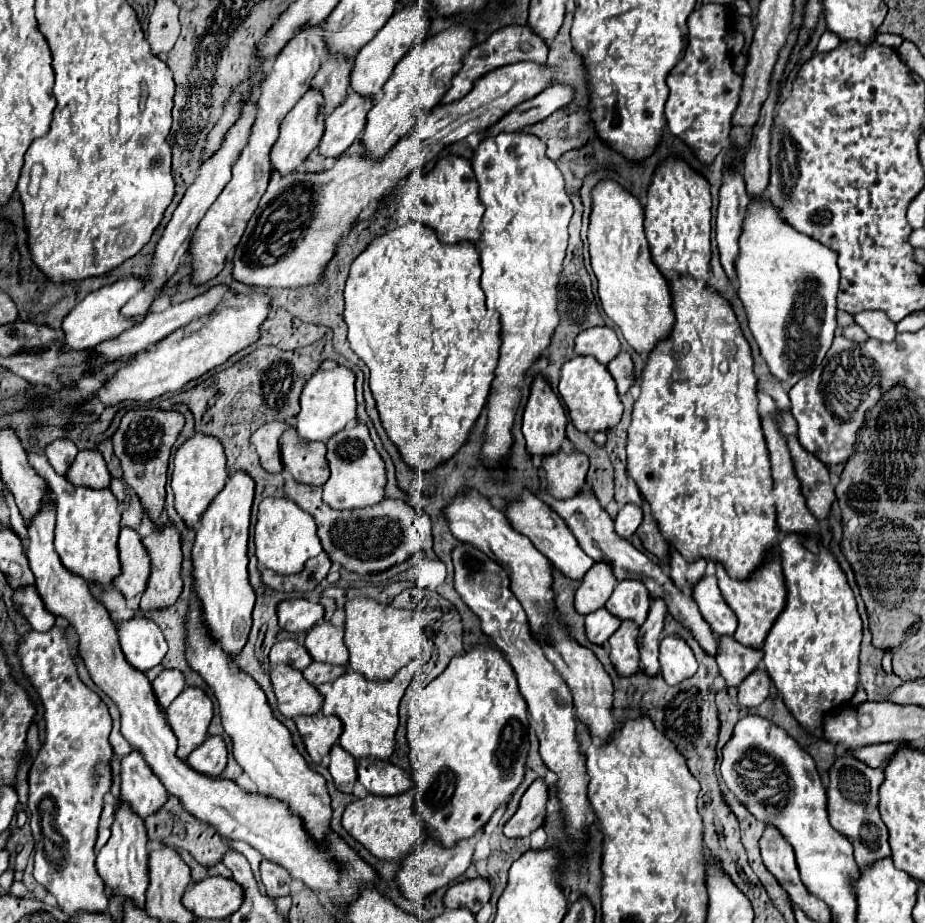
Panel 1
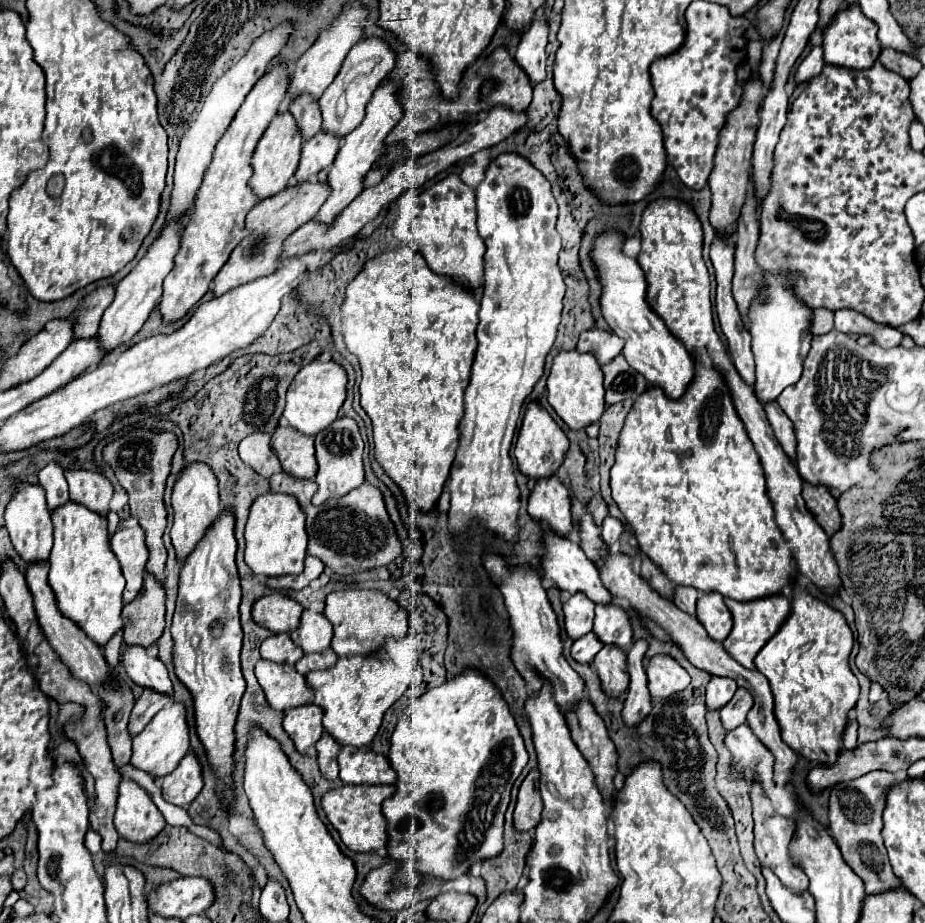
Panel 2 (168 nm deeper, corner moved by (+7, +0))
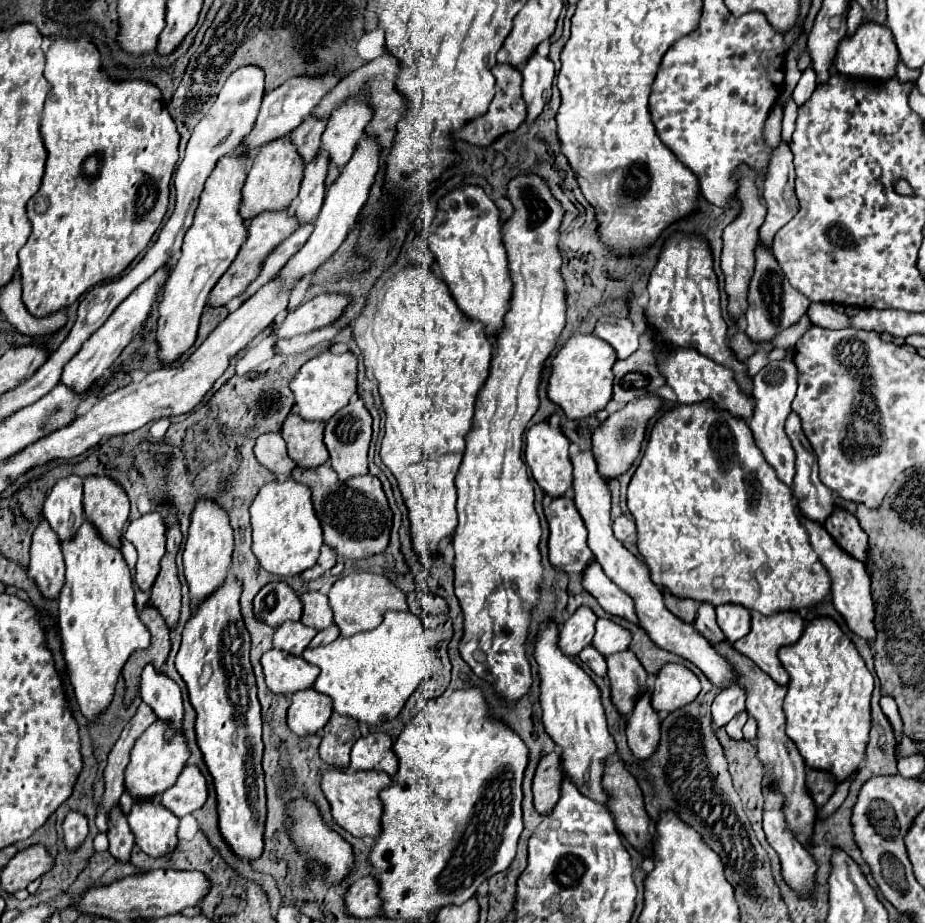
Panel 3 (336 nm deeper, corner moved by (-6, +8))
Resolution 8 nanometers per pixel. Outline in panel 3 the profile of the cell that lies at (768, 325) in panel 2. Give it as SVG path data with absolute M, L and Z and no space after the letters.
M789 347L785 359L775 363L777 369L773 367L765 367L761 369L755 377L753 377L753 397L755 397L755 413L753 419L749 421L749 427L767 459L767 463L777 471L777 477L787 483L793 485L793 475L795 475L795 453L791 447L789 437L783 431L783 423L787 419L787 415L791 413L791 401L797 393L797 379L799 379L799 369L795 365L795 349Z

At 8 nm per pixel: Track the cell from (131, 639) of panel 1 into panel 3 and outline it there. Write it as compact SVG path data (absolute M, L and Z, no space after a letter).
M145 665L141 673L141 695L155 711L157 719L173 721L173 727L181 727L183 721L183 691L167 673L157 671L153 665Z

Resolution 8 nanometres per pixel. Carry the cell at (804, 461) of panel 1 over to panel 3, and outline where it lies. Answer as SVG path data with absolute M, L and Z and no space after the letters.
M835 507L833 513L825 521L825 529L835 537L835 541L849 551L855 559L865 563L865 551L867 551L867 535L857 523L857 517L849 511Z

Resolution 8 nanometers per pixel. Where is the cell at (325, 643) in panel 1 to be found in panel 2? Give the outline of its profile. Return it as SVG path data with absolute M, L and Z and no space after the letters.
M304 609L300 627L292 633L292 641L300 645L304 653L324 651L326 647L330 647L332 641L332 625L322 613Z

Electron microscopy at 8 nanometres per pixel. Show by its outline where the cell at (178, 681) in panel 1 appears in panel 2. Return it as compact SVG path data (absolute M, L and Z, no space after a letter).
M144 691L140 699L136 699L134 703L134 709L130 713L130 721L128 721L128 733L134 737L138 735L148 723L150 719L164 707L168 705L172 699L162 695L162 693L156 693L156 691Z

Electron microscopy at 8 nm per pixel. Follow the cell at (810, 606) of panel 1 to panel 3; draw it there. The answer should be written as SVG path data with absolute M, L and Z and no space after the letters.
M827 615L811 619L799 641L781 647L777 655L789 673L789 691L783 703L789 739L795 741L809 767L827 769L837 781L847 779L865 759L873 675L841 625Z

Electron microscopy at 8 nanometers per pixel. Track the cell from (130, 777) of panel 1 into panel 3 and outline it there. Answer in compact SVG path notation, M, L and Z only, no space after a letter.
M137 799L129 811L129 827L135 835L135 843L151 857L175 849L177 825L179 817L155 799Z

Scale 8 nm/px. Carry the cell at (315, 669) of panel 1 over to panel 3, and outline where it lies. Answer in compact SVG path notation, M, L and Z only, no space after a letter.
M333 625L331 629L327 627L327 629L323 629L323 631L319 631L315 637L313 637L313 641L309 643L309 647L319 647L319 645L329 645L329 643L333 643L335 641L335 637L339 637L339 629Z

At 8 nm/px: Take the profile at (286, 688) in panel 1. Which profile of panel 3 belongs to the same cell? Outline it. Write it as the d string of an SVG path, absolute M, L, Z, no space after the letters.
M271 649L261 657L267 687L277 695L291 695L315 685L319 667L307 663L303 657Z

